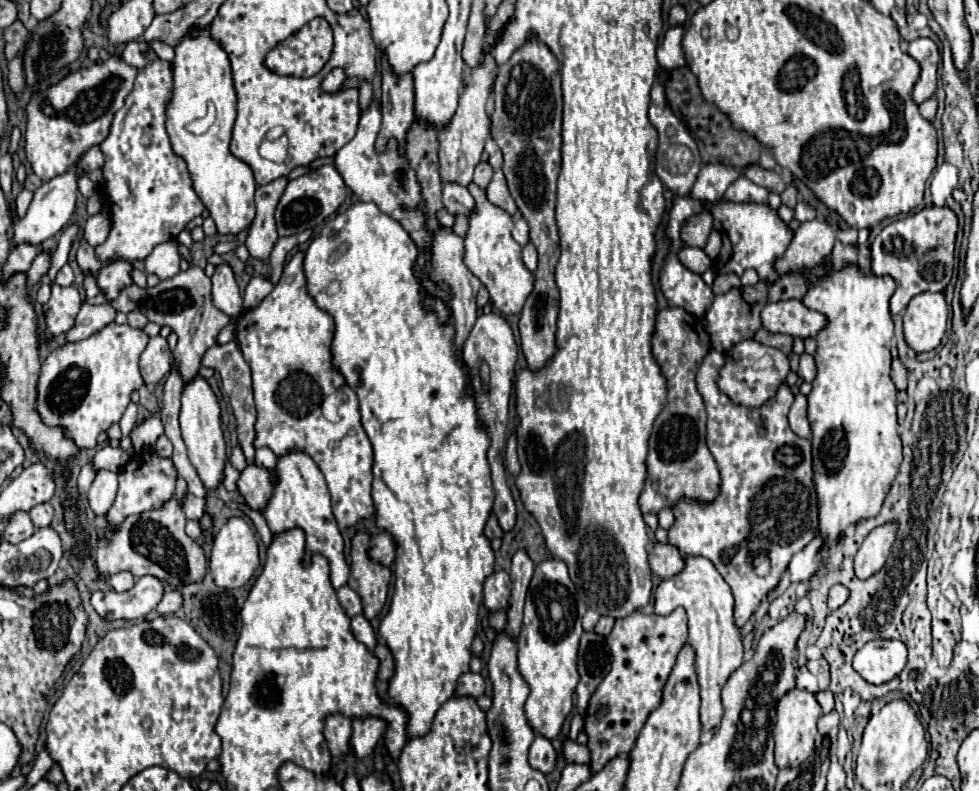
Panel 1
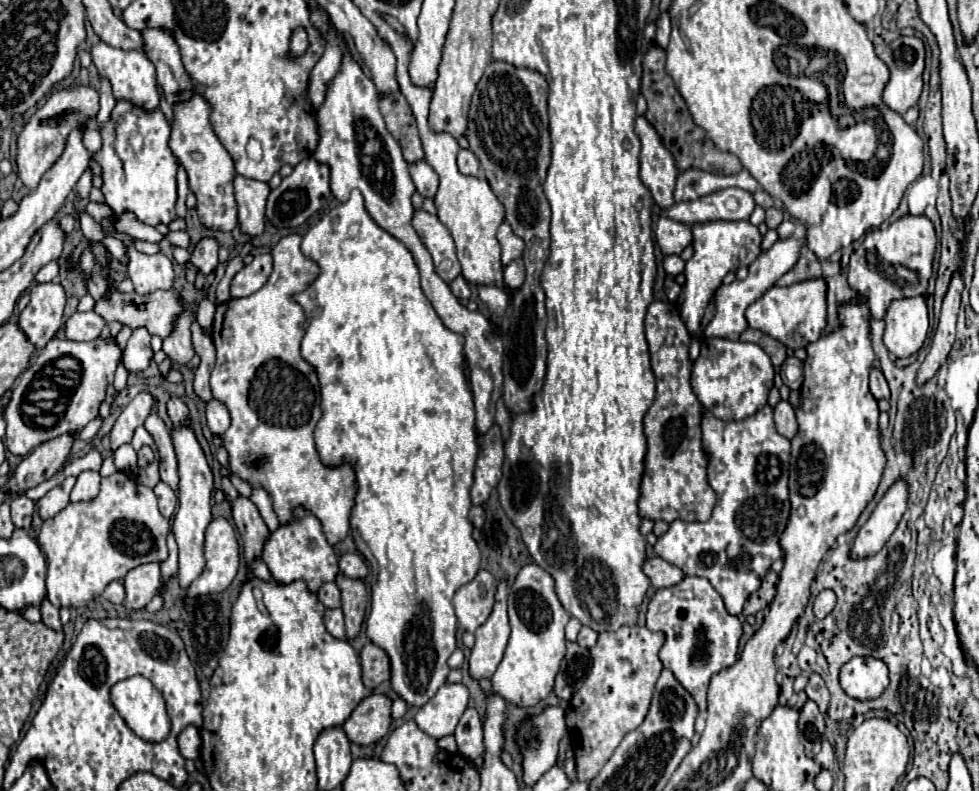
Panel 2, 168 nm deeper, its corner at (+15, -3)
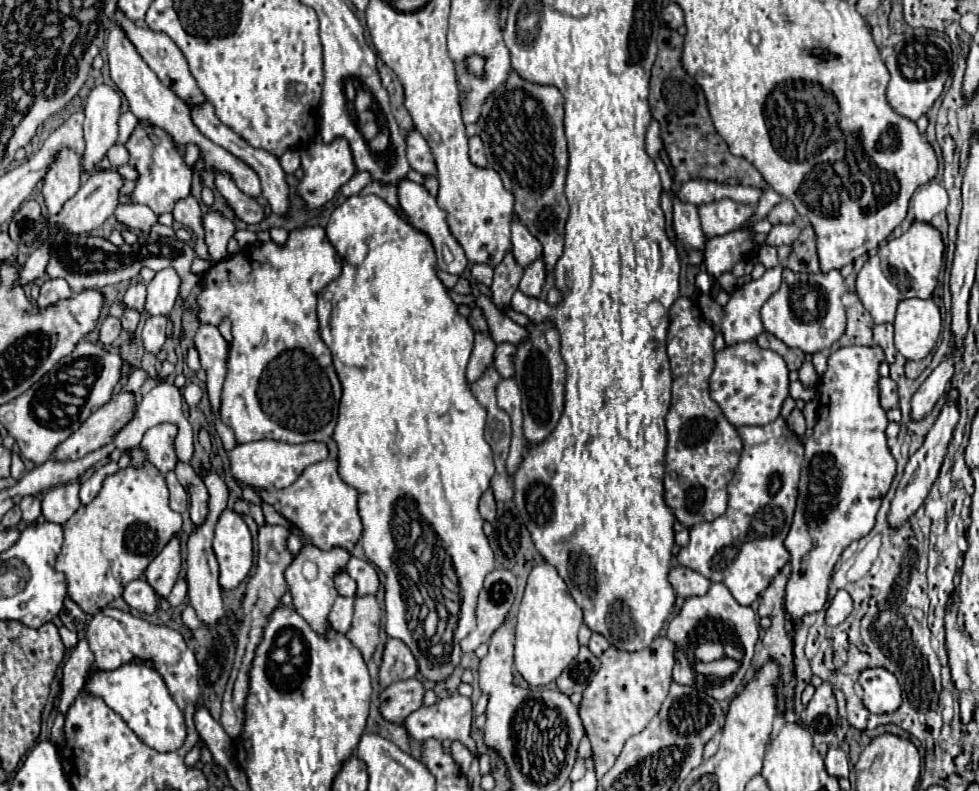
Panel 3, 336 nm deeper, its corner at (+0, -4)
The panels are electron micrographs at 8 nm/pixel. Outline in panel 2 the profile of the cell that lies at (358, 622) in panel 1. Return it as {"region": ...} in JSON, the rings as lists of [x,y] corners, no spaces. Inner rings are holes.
{"region":[[[326,609],[324,623],[326,623],[326,629],[328,629],[336,639],[348,641],[346,631],[344,631],[344,615],[342,615],[342,609]]]}

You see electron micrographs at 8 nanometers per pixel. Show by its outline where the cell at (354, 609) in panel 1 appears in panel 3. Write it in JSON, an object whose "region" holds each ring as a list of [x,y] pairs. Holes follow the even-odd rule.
{"region":[[[339,572],[335,576],[335,590],[341,594],[341,596],[355,596],[355,580],[351,580],[351,576],[347,572]]]}

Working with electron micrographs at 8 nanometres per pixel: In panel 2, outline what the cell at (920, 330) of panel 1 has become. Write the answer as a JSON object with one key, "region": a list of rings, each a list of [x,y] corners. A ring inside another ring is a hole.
{"region":[[[910,297],[892,301],[884,317],[884,345],[896,357],[910,357],[918,353],[928,335],[928,307],[924,297]]]}

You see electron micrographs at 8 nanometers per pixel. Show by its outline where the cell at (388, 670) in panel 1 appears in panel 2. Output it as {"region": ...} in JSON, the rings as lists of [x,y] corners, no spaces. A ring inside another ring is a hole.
{"region":[[[368,643],[360,651],[360,659],[362,659],[362,679],[368,689],[374,689],[382,681],[390,679],[390,661],[380,647],[376,647],[374,643]]]}

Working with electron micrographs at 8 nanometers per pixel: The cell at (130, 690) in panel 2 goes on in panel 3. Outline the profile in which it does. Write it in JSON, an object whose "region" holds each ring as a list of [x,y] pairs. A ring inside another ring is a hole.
{"region":[[[121,664],[119,668],[111,672],[91,672],[89,680],[83,684],[83,692],[103,698],[103,702],[117,712],[125,724],[137,734],[141,742],[145,742],[149,748],[157,752],[173,752],[181,748],[185,740],[185,722],[183,714],[177,708],[175,700],[171,698],[163,678],[157,670],[147,668],[143,664]]]}

